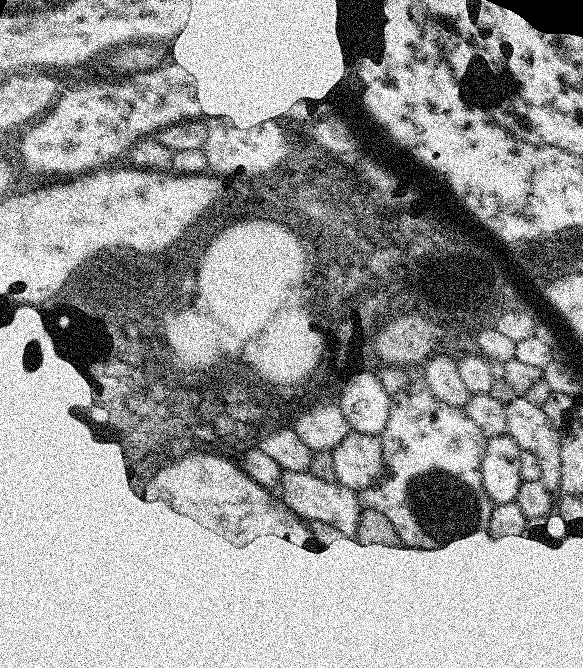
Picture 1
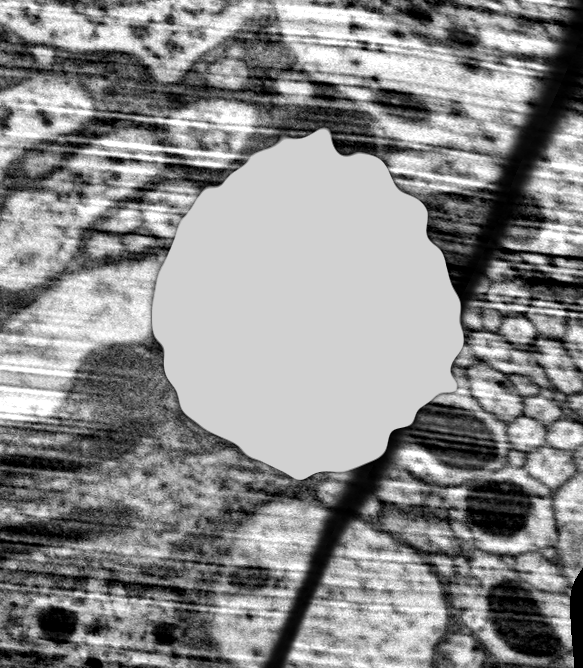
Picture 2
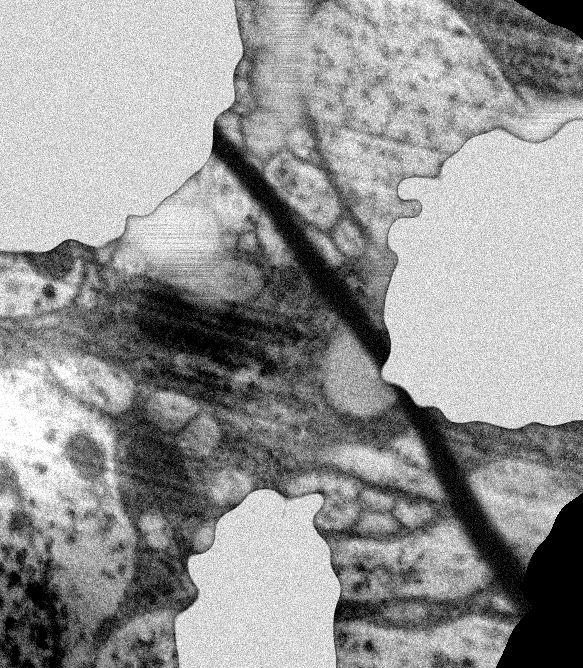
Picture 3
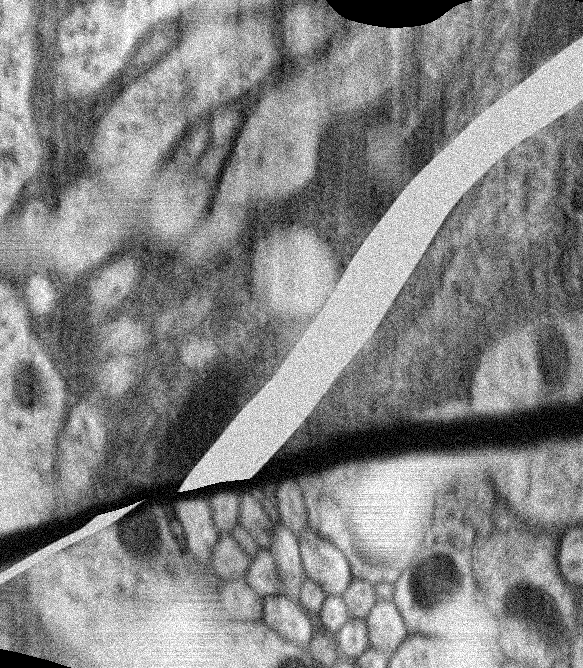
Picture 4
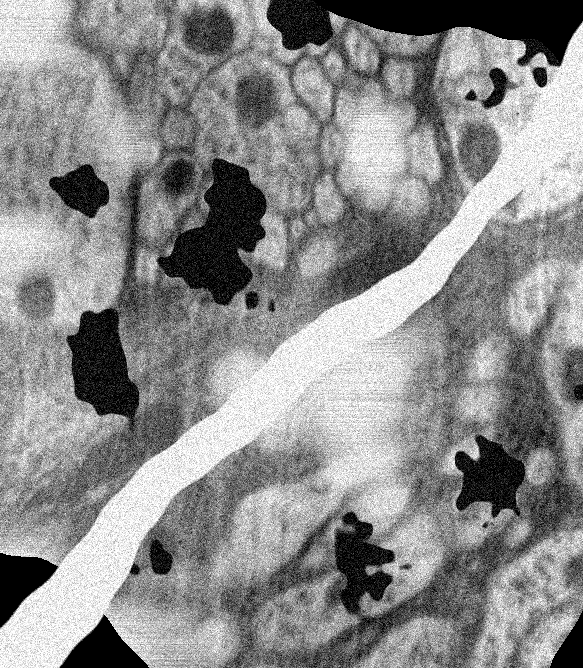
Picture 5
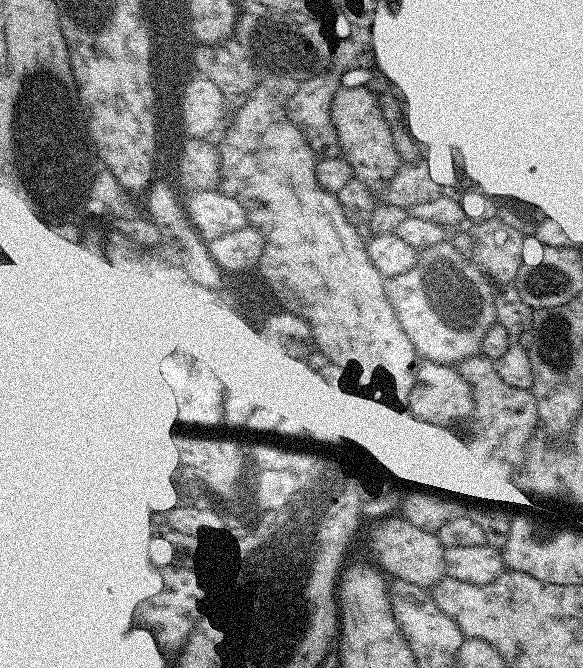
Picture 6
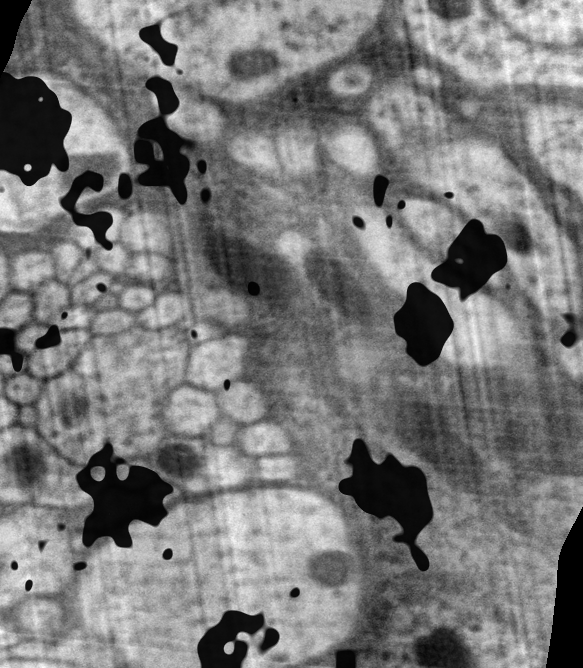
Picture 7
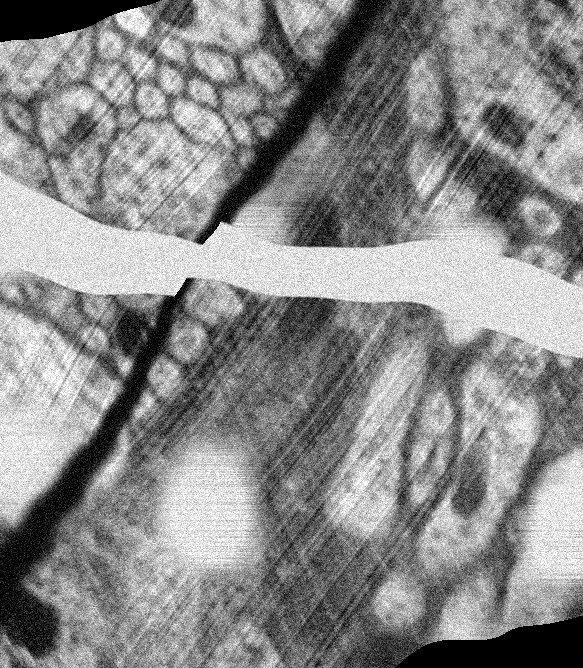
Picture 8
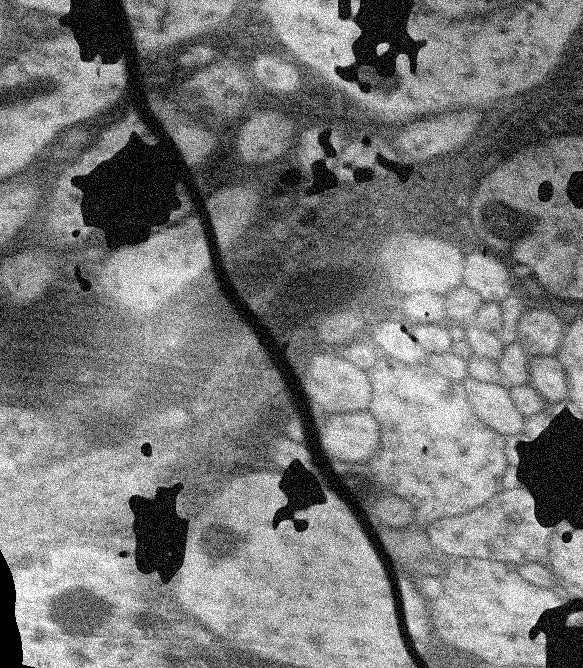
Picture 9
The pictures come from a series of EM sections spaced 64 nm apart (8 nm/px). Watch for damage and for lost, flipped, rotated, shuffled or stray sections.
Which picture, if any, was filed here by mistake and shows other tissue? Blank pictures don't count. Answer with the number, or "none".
6

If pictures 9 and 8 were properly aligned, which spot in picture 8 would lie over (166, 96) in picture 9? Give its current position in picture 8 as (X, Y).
(537, 386)

